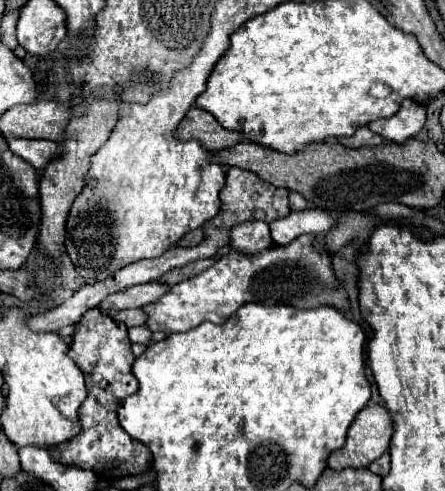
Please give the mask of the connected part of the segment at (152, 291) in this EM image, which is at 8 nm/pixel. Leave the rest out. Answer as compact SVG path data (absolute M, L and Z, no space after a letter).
M149 281L143 285L133 285L129 289L123 289L121 293L113 293L109 295L99 307L101 311L121 311L121 309L137 309L143 307L147 303L157 301L161 295L165 295L169 291L167 283L161 281Z

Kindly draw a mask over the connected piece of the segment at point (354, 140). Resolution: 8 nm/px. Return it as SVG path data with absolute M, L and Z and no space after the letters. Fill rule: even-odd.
M359 127L351 137L339 139L339 143L349 145L349 147L369 147L369 145L381 145L385 139L377 133L373 133L369 127Z

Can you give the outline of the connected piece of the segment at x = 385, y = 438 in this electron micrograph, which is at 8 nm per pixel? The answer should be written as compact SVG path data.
M365 405L347 431L347 443L329 457L329 467L335 471L347 467L369 467L379 459L391 441L393 425L383 405Z

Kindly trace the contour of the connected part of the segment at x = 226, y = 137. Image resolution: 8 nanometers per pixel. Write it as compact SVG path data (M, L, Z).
M191 107L183 117L183 121L179 123L179 129L175 131L175 139L179 141L197 139L207 151L215 153L219 149L237 145L243 139L243 135L221 127L211 113L199 107Z

